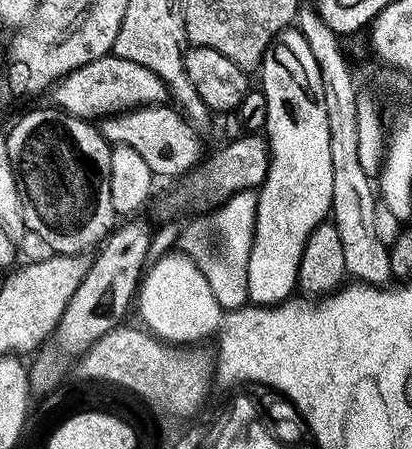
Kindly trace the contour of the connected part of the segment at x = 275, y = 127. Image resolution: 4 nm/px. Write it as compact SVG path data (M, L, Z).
M297 29L283 31L271 42L261 64L263 71L263 110L266 111L265 138L269 158L267 178L258 188L255 201L255 234L247 266L247 298L256 307L273 307L292 298L299 281L299 266L312 233L331 214L333 201L333 162L329 151L329 122L326 117L325 89L321 72L309 41Z

